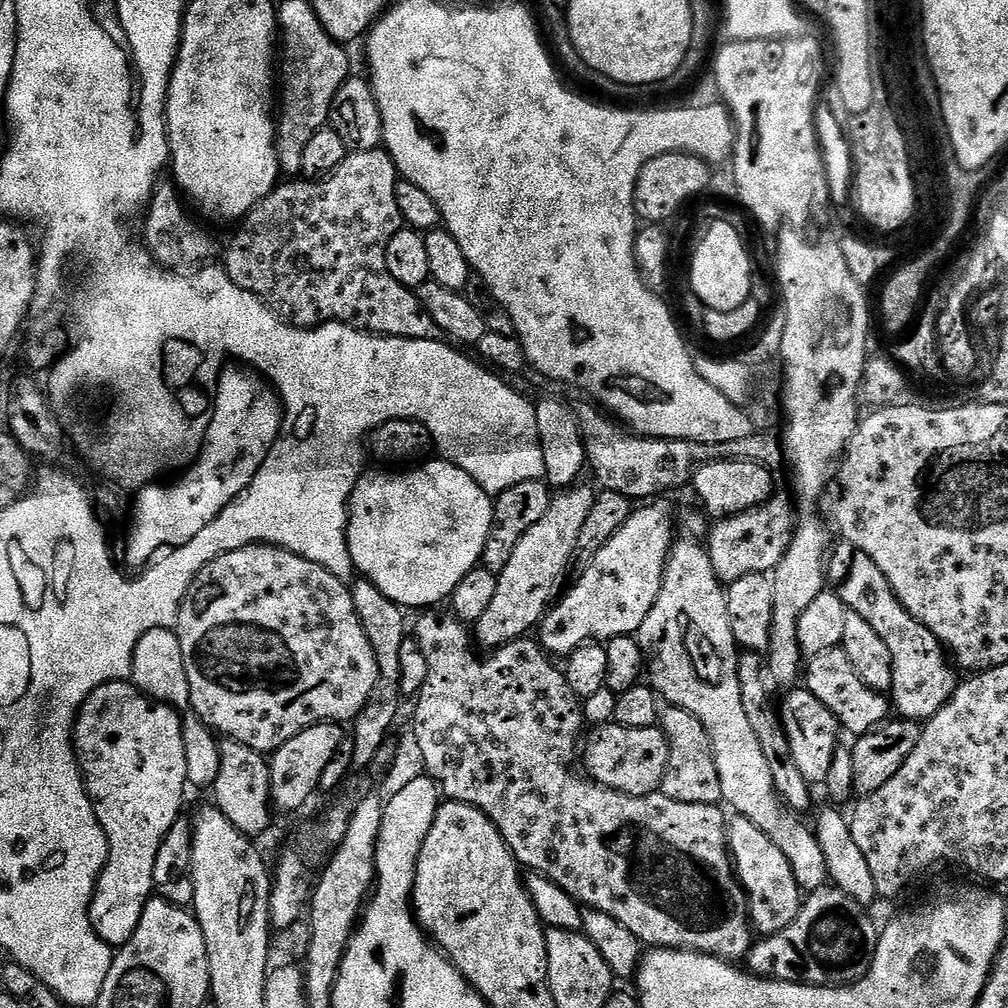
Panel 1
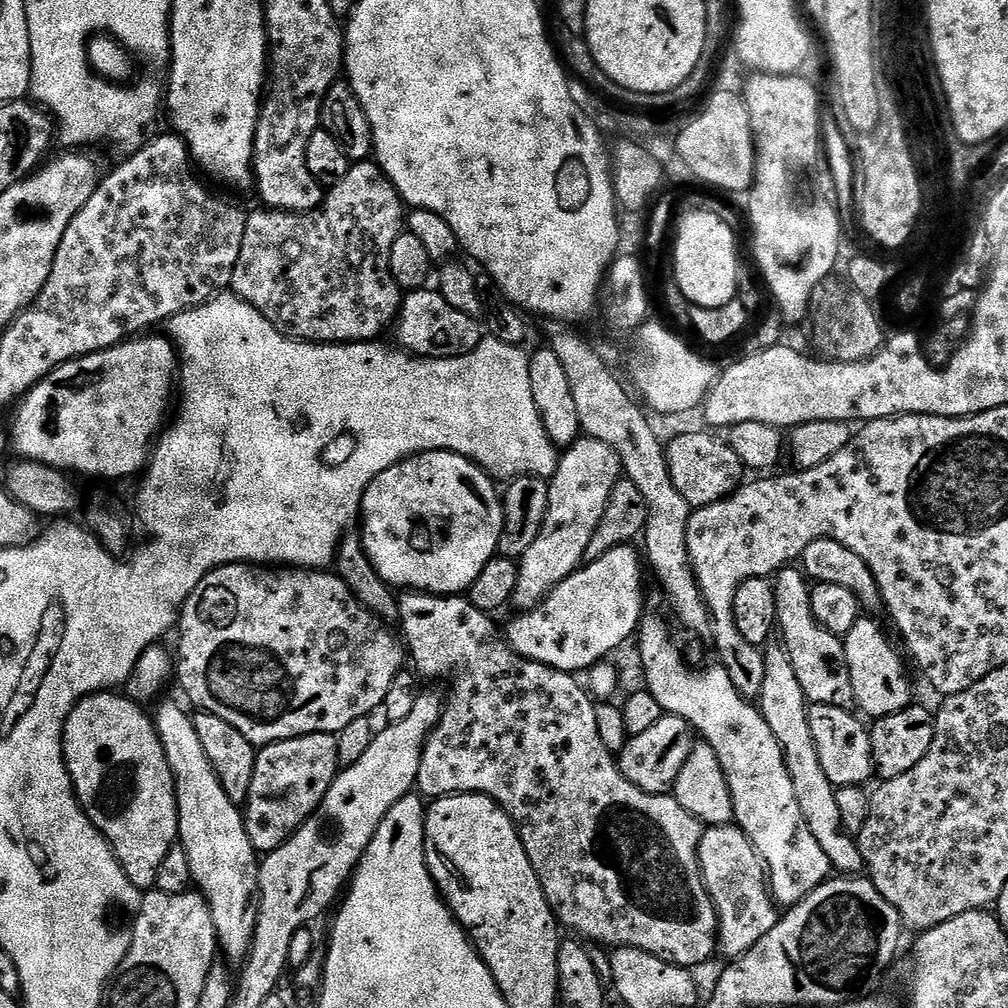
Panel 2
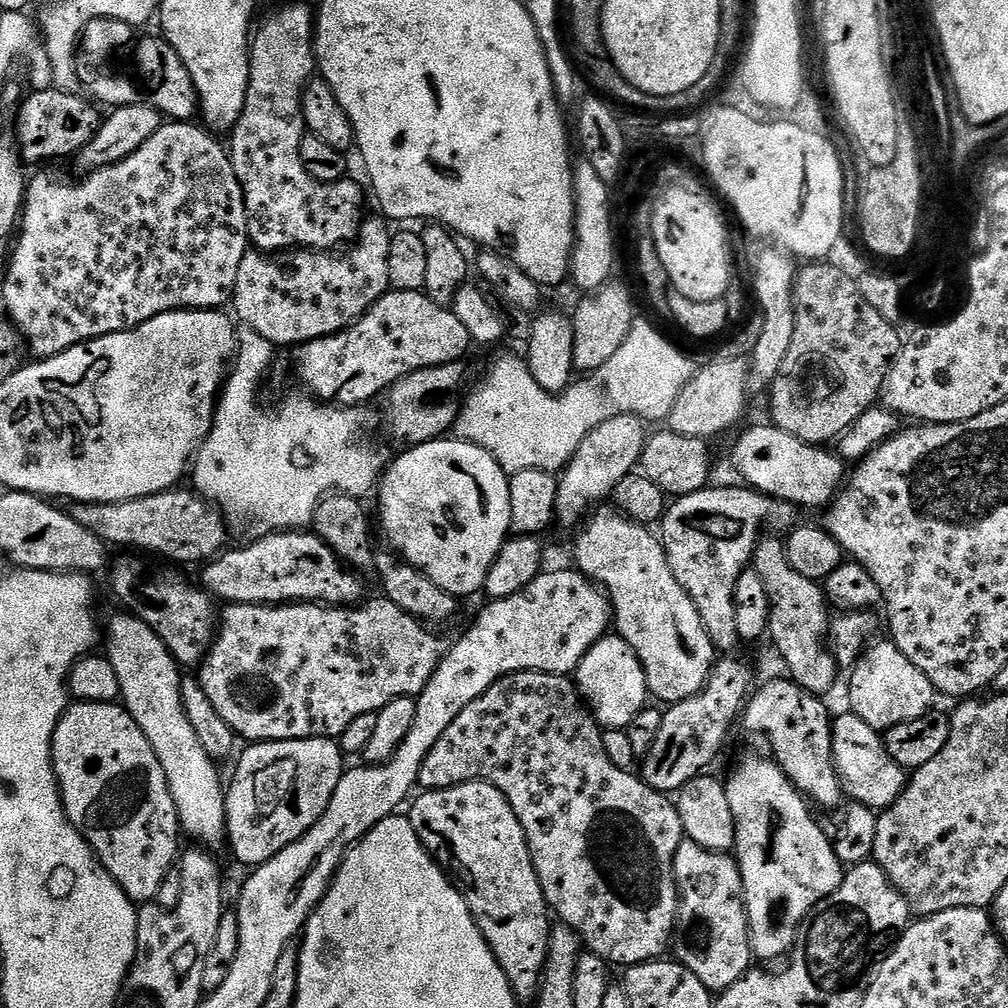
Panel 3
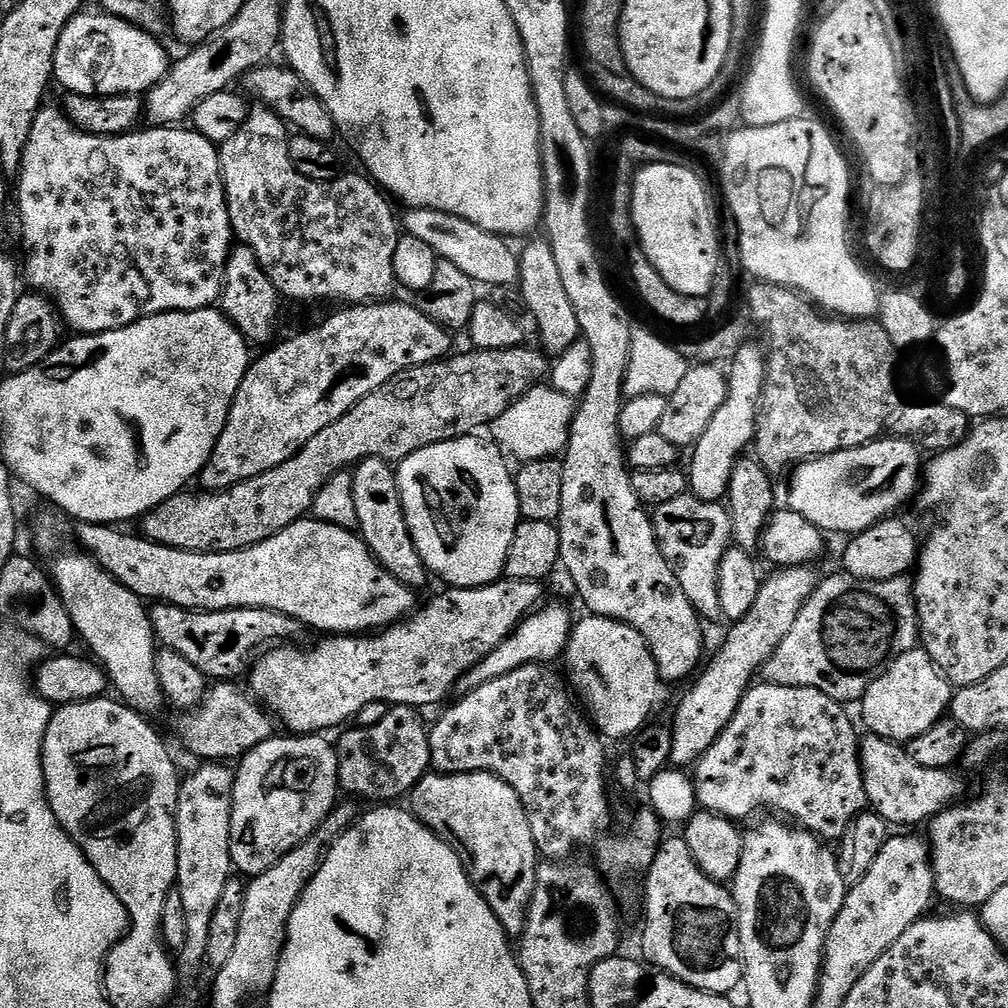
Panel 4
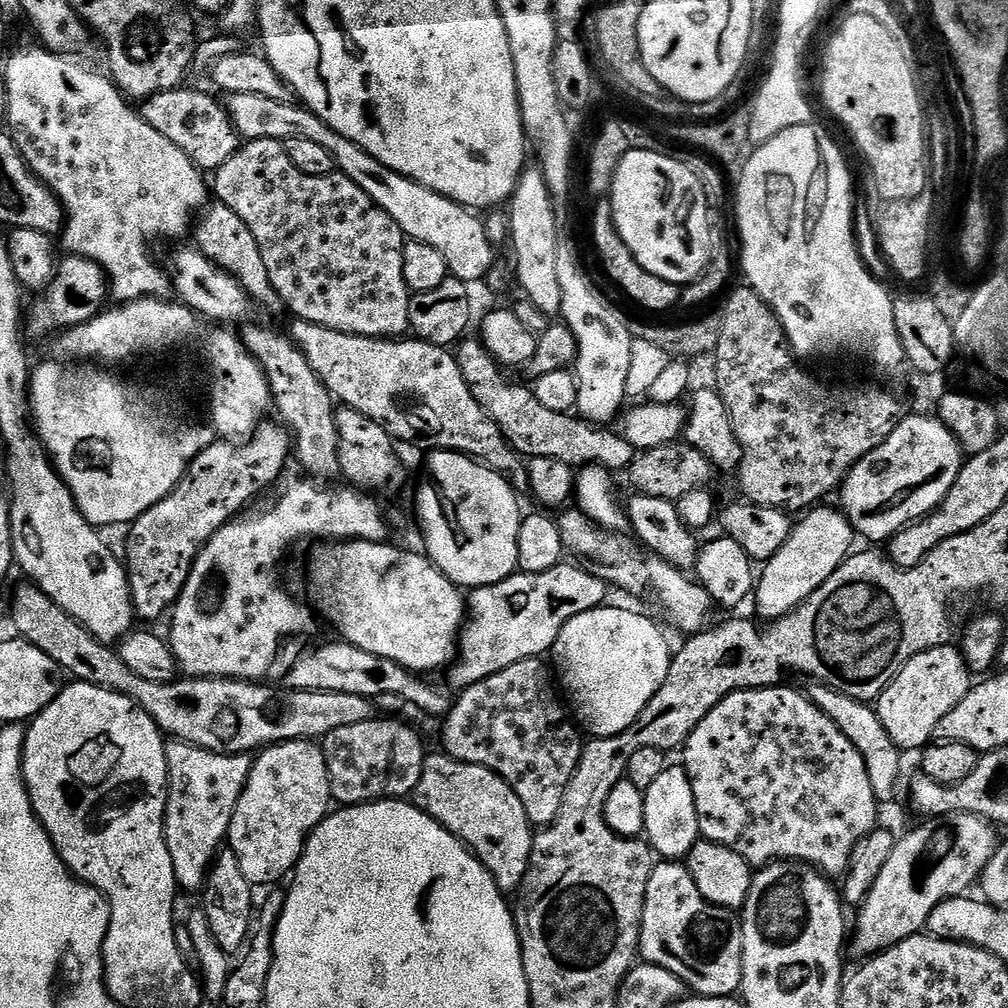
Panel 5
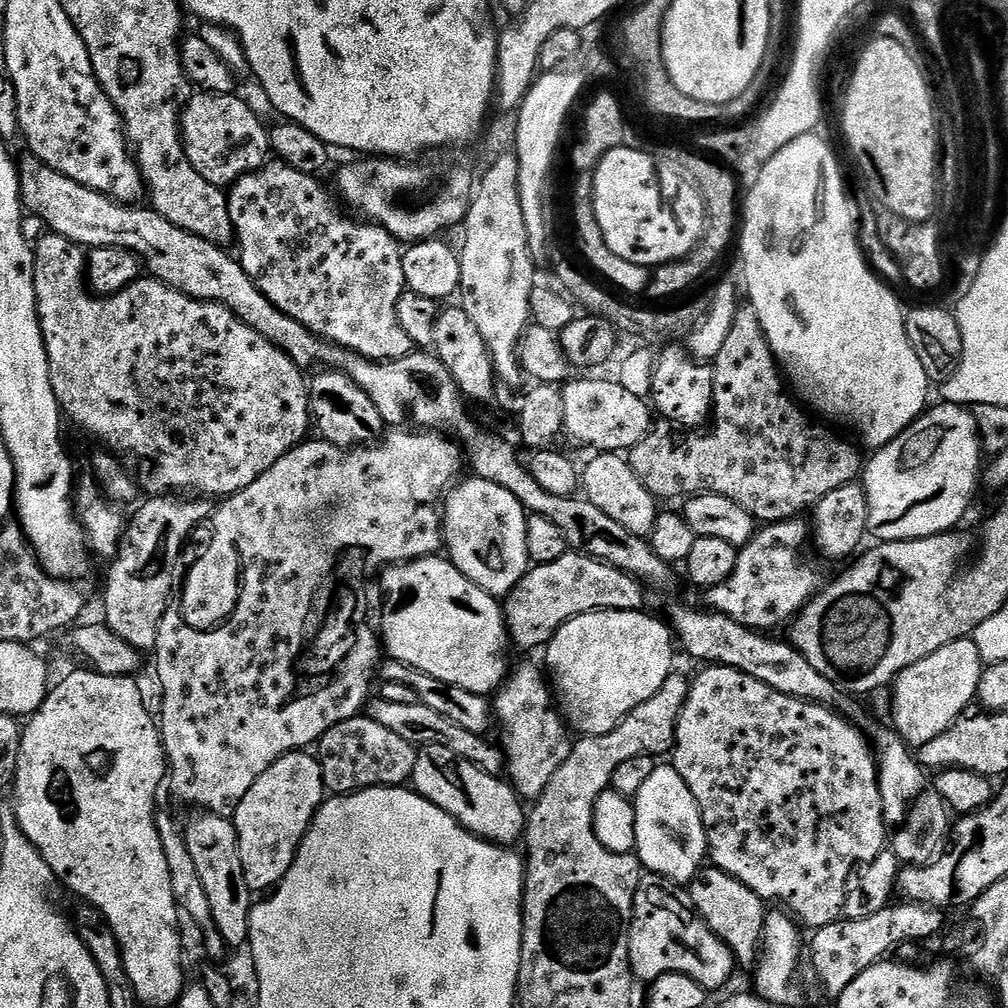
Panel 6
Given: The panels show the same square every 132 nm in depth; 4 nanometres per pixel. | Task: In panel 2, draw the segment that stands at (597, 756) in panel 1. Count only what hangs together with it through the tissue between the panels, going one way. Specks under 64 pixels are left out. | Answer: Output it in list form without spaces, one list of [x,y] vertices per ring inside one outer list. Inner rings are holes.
[[[665,714],[658,718],[658,722],[654,722],[654,726],[650,726],[650,730],[642,730],[642,734],[627,737],[624,748],[618,753],[620,773],[630,782],[634,782],[638,790],[663,796],[671,789],[693,743],[692,725],[682,718]]]

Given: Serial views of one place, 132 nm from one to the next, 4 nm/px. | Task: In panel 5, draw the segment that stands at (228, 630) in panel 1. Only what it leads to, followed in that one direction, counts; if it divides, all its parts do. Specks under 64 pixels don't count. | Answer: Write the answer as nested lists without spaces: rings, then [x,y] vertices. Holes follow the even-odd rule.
[[[561,562],[542,574],[517,571],[502,582],[473,588],[467,593],[458,659],[446,672],[447,683],[453,689],[469,688],[506,670],[506,666],[514,666],[514,662],[535,660],[551,653],[562,626],[570,618],[578,618],[578,614],[599,608],[607,601],[604,599],[610,588],[605,581],[583,567],[575,568],[568,563]]]

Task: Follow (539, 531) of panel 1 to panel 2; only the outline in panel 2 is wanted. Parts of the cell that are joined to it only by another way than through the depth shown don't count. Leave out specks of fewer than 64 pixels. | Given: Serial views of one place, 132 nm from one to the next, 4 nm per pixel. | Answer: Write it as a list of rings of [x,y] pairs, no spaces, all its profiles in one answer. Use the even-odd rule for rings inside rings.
[[[581,438],[559,457],[556,472],[548,480],[550,506],[538,538],[518,561],[518,580],[511,603],[531,610],[548,593],[571,576],[584,560],[584,551],[608,509],[610,494],[622,478],[620,459],[606,442]]]

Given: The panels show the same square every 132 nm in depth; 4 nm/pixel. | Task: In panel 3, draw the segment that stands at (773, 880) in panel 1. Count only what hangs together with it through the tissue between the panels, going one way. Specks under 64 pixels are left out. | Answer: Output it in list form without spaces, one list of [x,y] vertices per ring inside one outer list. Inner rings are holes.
[[[686,838],[678,846],[678,854],[674,854],[674,874],[680,890],[680,911],[676,914],[671,955],[677,964],[689,968],[709,992],[722,993],[754,964],[740,866],[735,855],[711,852]]]

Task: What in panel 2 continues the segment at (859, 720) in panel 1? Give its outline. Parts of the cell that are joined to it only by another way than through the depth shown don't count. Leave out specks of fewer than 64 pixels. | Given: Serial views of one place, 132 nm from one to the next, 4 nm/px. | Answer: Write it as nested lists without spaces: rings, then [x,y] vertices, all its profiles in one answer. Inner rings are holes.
[[[784,566],[775,573],[774,587],[776,590],[776,628],[779,639],[784,649],[790,654],[790,663],[794,665],[794,678],[802,685],[802,694],[809,704],[821,704],[822,706],[838,706],[851,709],[854,704],[854,686],[850,686],[850,670],[846,666],[846,650],[843,639],[830,630],[826,630],[814,618],[814,610],[810,610],[810,594],[812,593],[810,581],[803,571],[796,566]]]

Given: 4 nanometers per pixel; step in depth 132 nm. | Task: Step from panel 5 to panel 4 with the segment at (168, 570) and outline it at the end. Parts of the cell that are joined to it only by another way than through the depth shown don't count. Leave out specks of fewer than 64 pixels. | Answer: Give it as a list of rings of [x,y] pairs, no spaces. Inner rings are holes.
[[[396,299],[341,307],[317,328],[308,328],[289,340],[281,339],[265,351],[269,351],[265,356],[257,360],[255,357],[249,363],[246,378],[242,378],[242,386],[238,386],[226,426],[199,474],[201,489],[204,492],[227,492],[236,484],[266,474],[266,470],[274,470],[274,466],[282,466],[282,462],[292,459],[292,455],[300,452],[314,434],[326,430],[330,422],[338,422],[342,414],[374,390],[389,384],[410,368],[421,368],[423,364],[435,364],[445,359],[453,351],[453,333],[426,318],[415,303],[403,304]]]

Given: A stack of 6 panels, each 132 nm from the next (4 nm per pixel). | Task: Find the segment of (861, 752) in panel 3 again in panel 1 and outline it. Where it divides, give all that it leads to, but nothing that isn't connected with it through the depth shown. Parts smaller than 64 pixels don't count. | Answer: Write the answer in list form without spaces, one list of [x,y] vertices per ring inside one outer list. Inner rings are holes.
[[[796,686],[785,692],[788,693],[785,694],[784,701],[781,704],[779,701],[778,704],[778,717],[790,744],[790,754],[794,754],[794,762],[798,762],[798,770],[802,770],[802,778],[806,778],[808,784],[823,785],[824,779],[830,774],[830,762],[834,762],[836,749],[842,744],[841,726],[834,718],[834,714],[830,714],[830,710],[826,710],[826,706],[822,706],[822,702],[818,702],[818,698],[814,698],[814,694],[810,694],[807,687]]]

